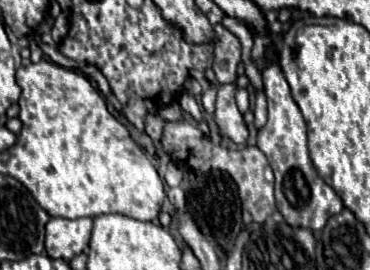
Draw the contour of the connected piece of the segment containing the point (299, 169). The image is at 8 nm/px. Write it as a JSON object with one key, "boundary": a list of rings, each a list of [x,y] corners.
{"boundary":[[[272,62],[264,74],[264,92],[268,98],[268,122],[258,130],[258,148],[270,160],[270,166],[276,176],[276,204],[278,212],[284,216],[286,224],[292,228],[310,228],[320,232],[330,216],[342,212],[344,204],[340,196],[316,174],[306,144],[306,124],[304,118],[290,94],[290,86],[276,62]]]}

